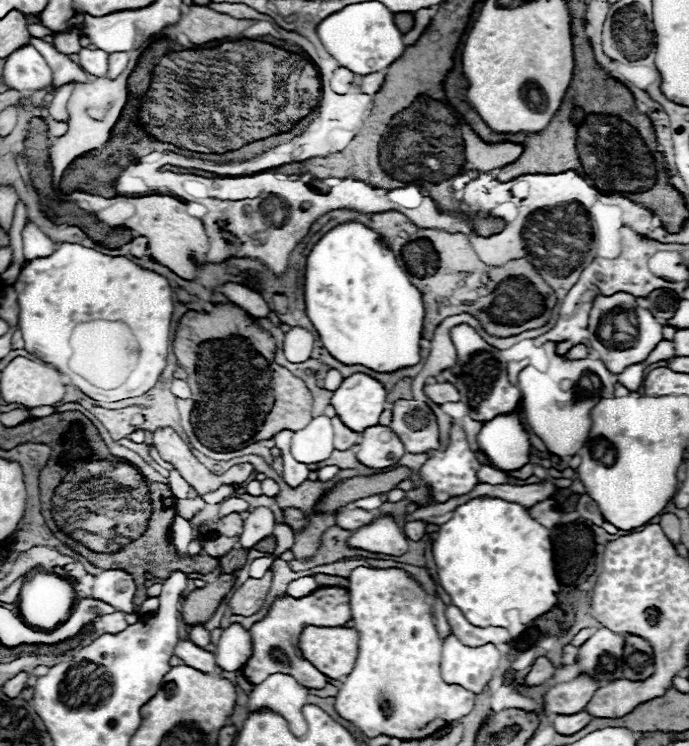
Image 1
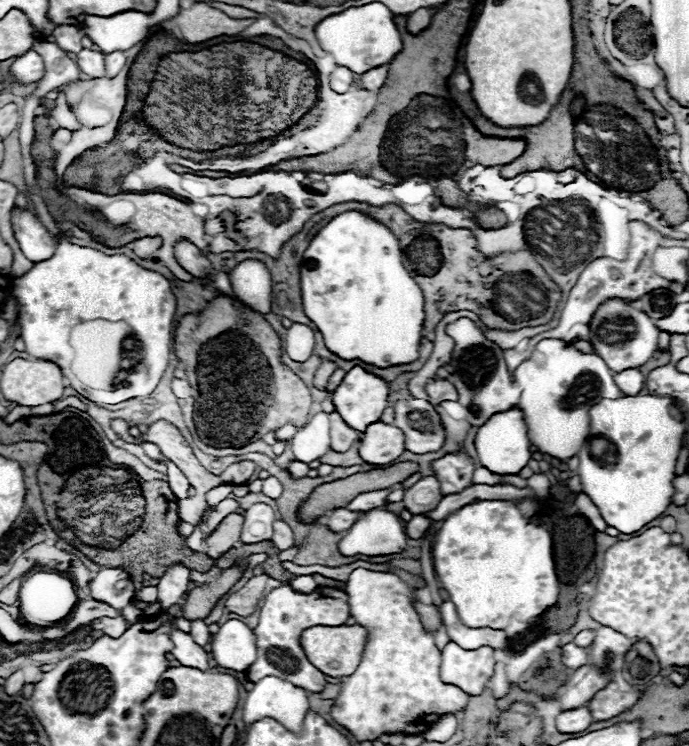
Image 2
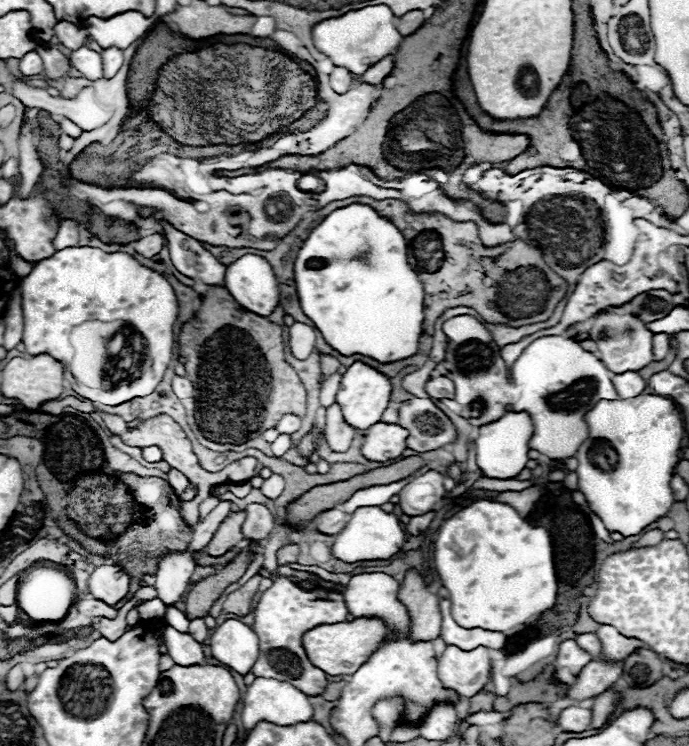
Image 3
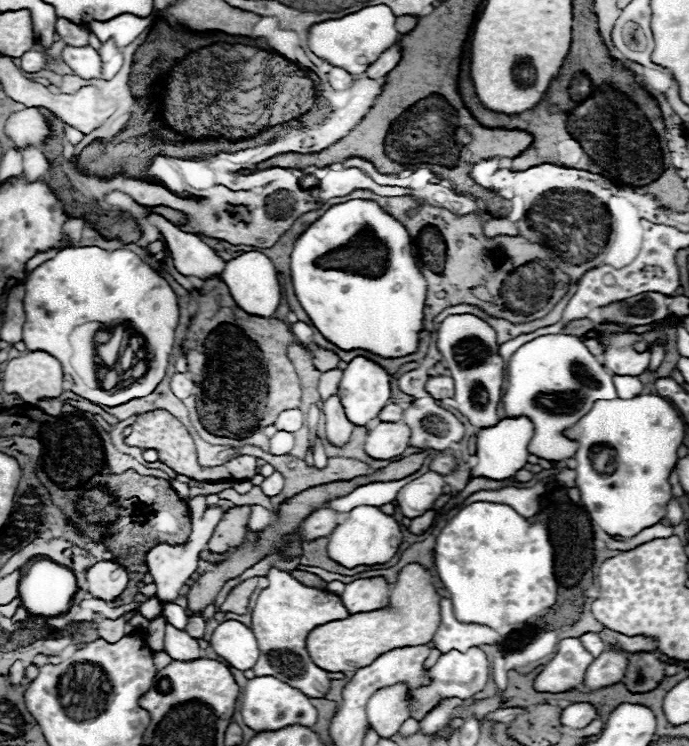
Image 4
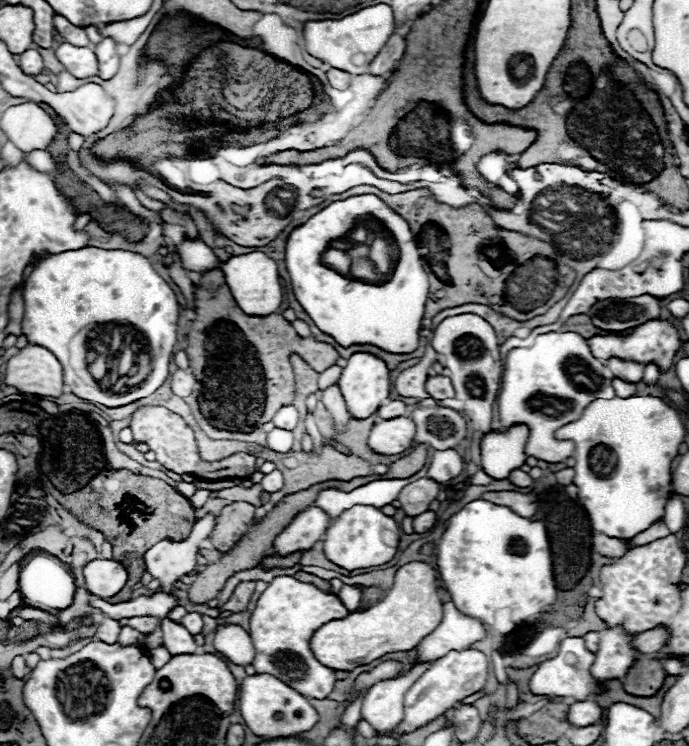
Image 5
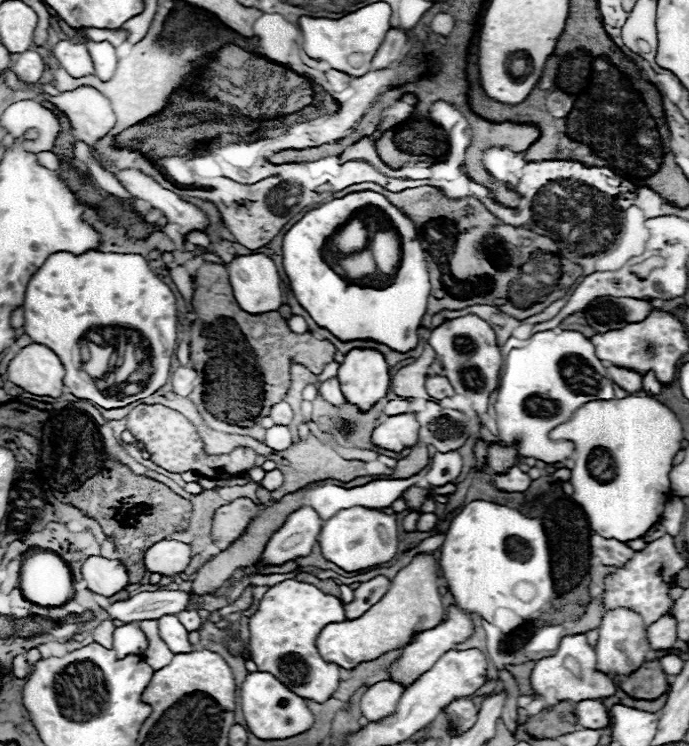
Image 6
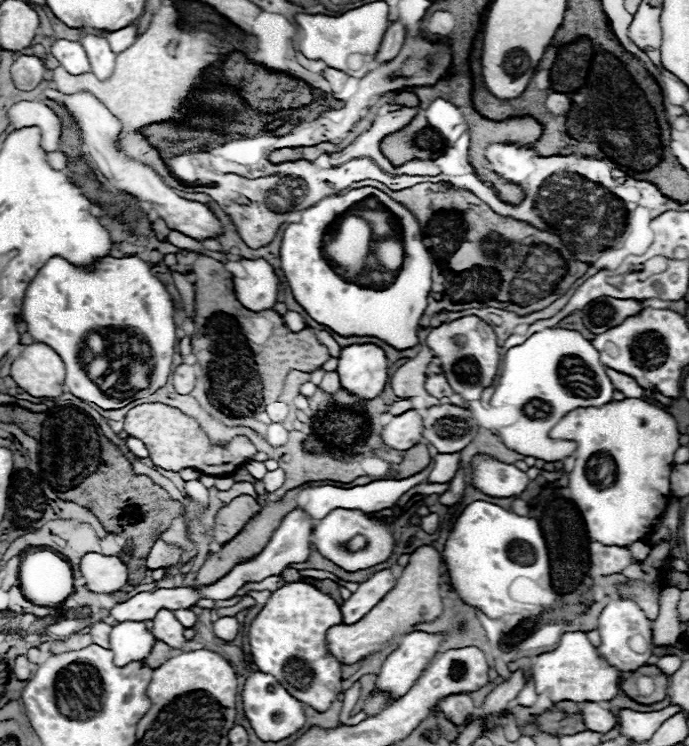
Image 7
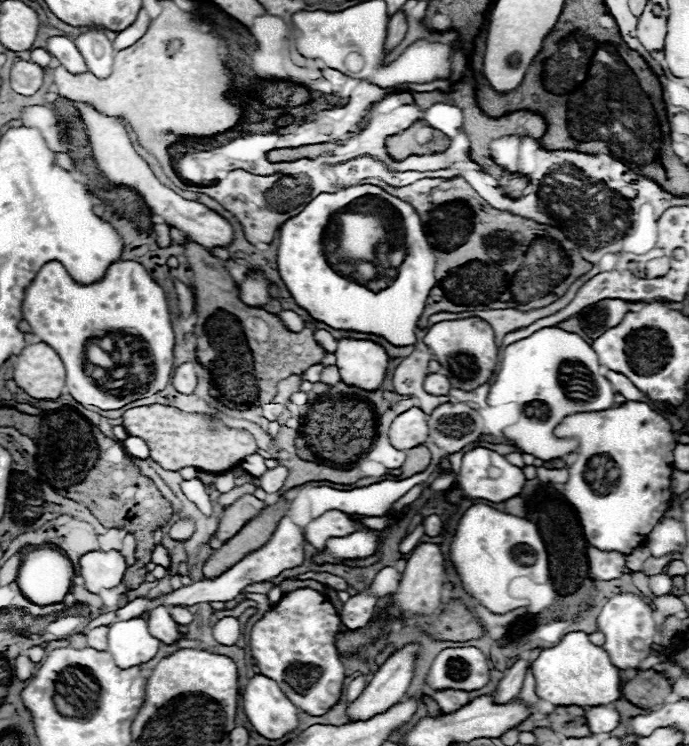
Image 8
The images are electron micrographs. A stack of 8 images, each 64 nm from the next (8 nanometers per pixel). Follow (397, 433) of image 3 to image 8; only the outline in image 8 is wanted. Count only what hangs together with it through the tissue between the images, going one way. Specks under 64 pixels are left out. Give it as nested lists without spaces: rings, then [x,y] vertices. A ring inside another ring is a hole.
[[[410,408],[394,418],[388,430],[388,440],[398,450],[410,450],[428,440],[426,414],[420,408]]]

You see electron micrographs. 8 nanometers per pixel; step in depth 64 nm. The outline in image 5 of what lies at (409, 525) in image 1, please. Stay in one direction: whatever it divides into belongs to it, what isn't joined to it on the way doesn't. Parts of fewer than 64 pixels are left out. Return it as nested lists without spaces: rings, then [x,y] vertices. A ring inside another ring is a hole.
[[[428,510],[428,512],[414,518],[414,532],[422,534],[422,532],[430,530],[434,524],[436,524],[436,514],[432,510]]]

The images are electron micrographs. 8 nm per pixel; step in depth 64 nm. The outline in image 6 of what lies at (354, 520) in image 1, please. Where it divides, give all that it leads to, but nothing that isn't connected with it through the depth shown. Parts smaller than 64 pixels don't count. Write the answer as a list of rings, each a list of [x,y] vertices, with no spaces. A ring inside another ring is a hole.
[[[302,506],[288,516],[284,526],[270,538],[262,560],[270,564],[284,564],[300,556],[308,556],[324,520],[310,506]]]

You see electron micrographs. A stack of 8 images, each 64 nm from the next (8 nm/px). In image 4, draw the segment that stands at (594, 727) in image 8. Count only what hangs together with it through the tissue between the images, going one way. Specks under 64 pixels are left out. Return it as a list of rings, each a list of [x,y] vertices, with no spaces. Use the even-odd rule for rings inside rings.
[[[586,702],[570,704],[562,710],[562,724],[566,728],[586,728],[596,718],[596,708]]]

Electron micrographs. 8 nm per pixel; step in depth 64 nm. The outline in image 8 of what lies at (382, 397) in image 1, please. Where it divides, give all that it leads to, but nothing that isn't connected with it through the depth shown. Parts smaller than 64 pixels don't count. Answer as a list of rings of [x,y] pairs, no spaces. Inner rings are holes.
[[[338,340],[336,366],[344,384],[354,384],[366,392],[382,386],[388,368],[388,354],[372,340]]]

